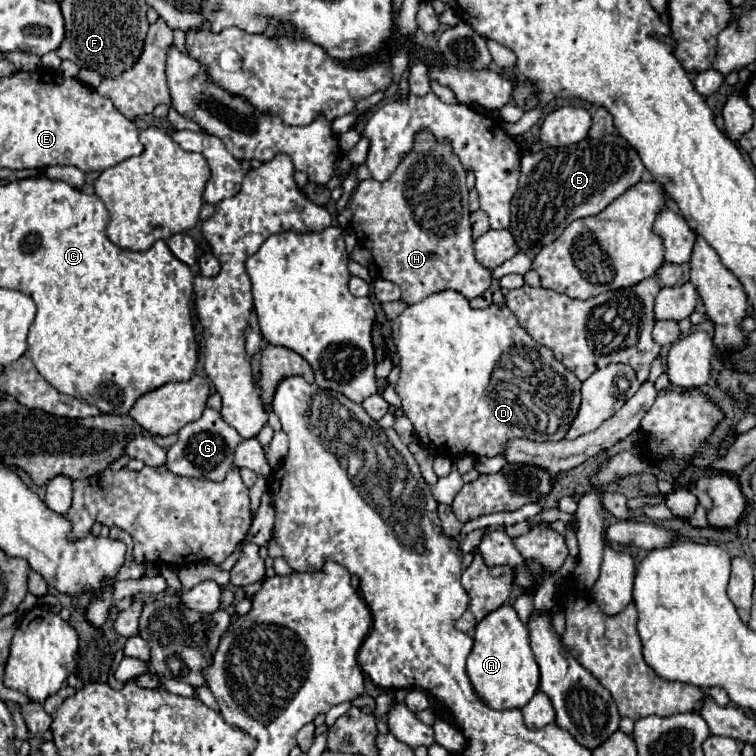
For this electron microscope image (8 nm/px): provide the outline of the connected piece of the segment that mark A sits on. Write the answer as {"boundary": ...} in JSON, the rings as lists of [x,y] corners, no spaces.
{"boundary":[[[500,606],[476,626],[474,648],[468,656],[466,672],[478,698],[494,710],[524,708],[538,692],[540,670],[530,648],[530,634],[512,606]]]}

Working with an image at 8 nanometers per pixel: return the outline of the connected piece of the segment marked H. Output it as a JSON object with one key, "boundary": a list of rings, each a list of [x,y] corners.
{"boundary":[[[420,132],[414,140],[412,152],[400,162],[392,178],[386,182],[364,180],[356,186],[350,198],[350,210],[354,214],[352,222],[356,226],[354,232],[358,236],[358,244],[372,252],[380,276],[400,286],[404,304],[416,304],[426,296],[444,290],[456,290],[464,298],[472,300],[490,288],[492,272],[480,266],[474,258],[464,168],[452,154],[448,142],[438,142],[430,132]]]}

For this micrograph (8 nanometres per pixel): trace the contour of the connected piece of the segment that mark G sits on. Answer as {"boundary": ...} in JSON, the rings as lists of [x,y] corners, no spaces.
{"boundary":[[[206,408],[198,420],[186,424],[178,432],[178,442],[168,448],[166,468],[176,476],[198,476],[198,478],[220,482],[226,476],[226,472],[232,468],[238,440],[242,438],[238,438],[238,432],[220,418],[218,410]]]}

